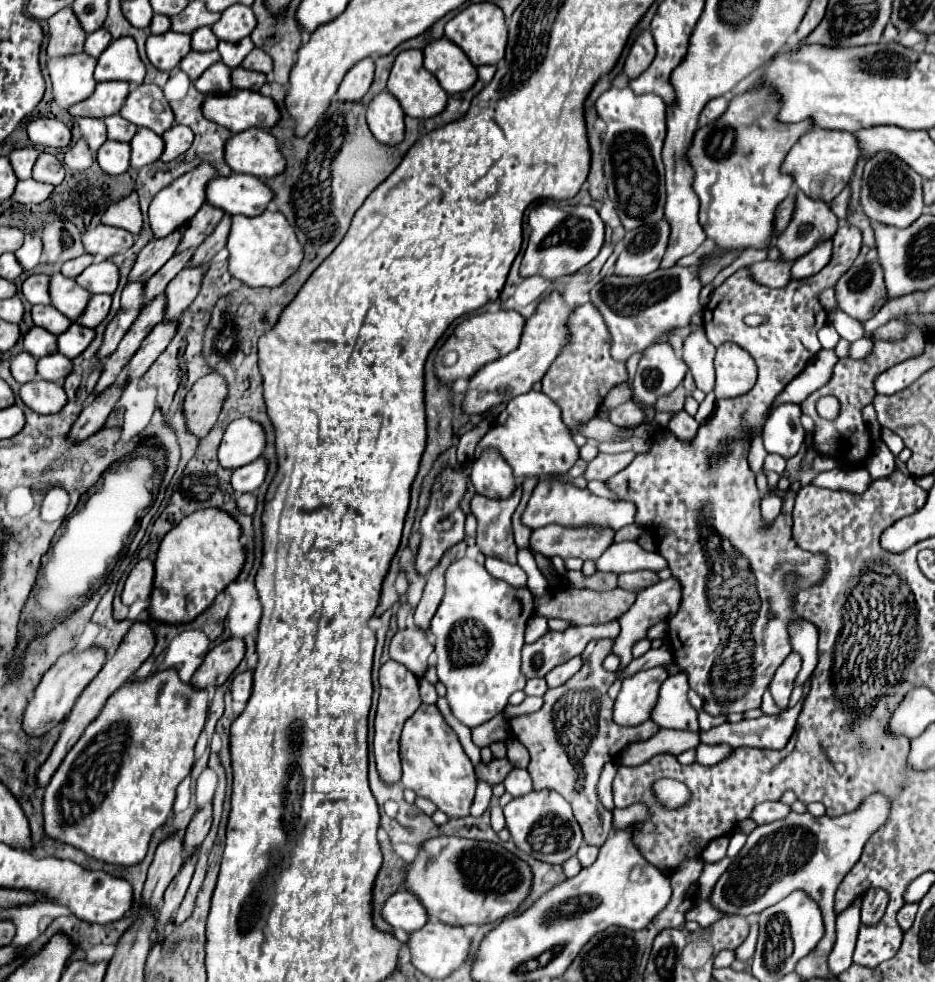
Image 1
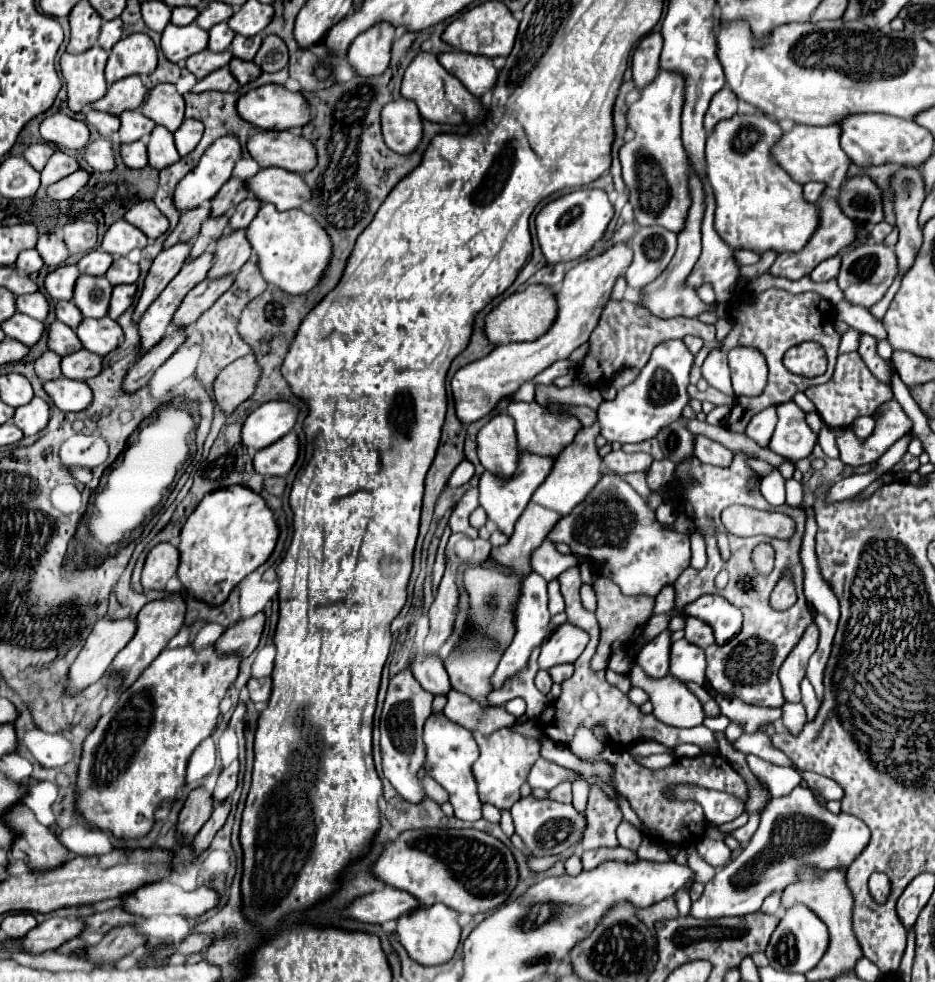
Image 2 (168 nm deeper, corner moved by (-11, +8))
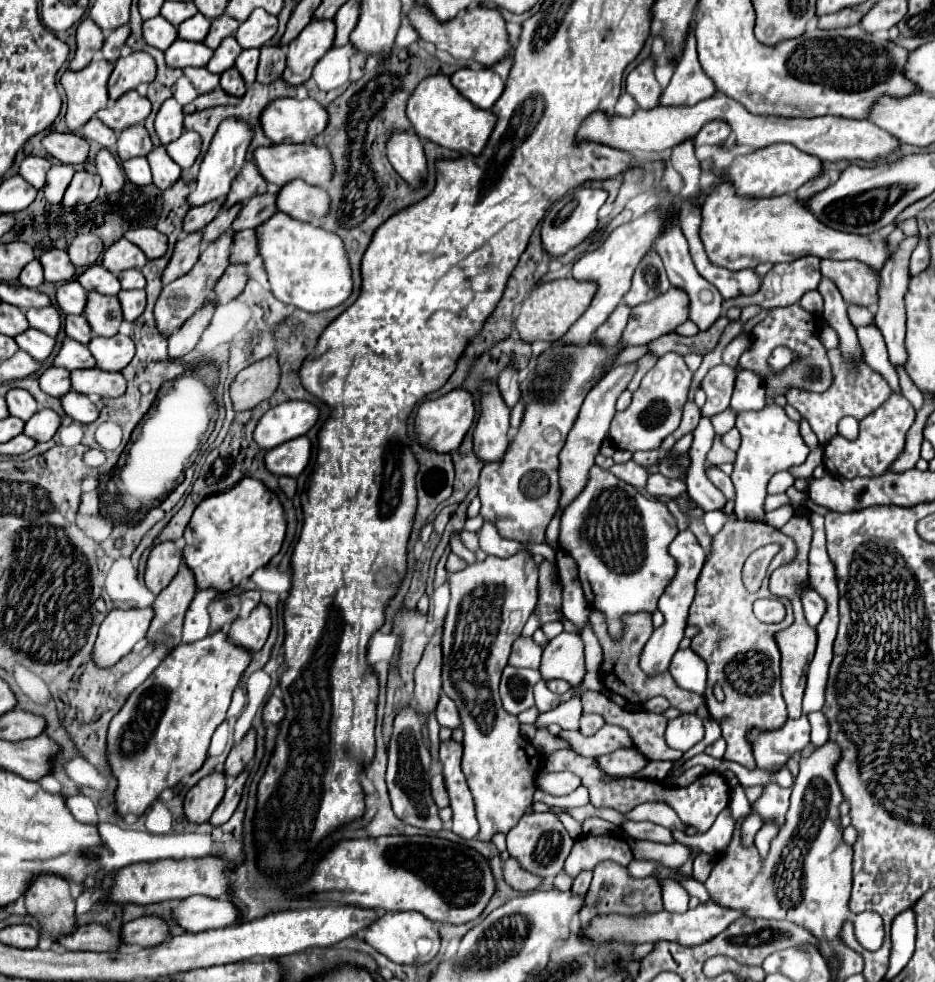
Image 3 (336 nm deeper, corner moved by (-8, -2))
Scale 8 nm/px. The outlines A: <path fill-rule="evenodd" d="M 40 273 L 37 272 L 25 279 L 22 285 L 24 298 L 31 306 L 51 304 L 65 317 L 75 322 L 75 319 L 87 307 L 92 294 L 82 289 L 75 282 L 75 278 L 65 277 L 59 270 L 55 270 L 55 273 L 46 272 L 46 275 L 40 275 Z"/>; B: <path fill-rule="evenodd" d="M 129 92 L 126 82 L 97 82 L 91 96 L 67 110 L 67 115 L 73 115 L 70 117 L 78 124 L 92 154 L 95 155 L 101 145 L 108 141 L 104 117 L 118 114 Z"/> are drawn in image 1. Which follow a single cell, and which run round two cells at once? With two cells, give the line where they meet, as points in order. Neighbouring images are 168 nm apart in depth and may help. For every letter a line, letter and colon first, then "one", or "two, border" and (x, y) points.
A: two, border (50, 273), (47, 281), (50, 303)
B: two, border (103, 118), (82, 116), (75, 119)

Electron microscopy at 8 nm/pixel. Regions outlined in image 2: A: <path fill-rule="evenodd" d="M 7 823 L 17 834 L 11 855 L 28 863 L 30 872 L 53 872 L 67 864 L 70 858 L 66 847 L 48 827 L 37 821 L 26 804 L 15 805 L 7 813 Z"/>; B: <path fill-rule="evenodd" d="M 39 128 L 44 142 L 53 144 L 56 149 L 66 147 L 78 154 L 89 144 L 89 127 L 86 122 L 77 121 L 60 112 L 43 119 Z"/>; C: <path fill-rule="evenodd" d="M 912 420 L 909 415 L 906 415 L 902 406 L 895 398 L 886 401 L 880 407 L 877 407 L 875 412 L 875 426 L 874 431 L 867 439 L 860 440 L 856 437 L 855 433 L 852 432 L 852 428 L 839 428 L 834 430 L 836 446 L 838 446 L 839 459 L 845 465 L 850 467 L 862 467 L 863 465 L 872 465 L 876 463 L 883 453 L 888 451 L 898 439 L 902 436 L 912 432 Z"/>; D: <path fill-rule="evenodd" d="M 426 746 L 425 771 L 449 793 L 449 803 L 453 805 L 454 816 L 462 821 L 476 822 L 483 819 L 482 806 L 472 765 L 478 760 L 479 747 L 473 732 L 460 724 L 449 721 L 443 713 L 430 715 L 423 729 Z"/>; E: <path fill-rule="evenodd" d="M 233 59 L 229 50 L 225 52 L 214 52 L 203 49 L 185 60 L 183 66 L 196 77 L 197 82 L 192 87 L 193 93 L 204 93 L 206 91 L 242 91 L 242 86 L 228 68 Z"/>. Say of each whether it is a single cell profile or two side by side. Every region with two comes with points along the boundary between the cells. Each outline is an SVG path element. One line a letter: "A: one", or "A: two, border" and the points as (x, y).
A: one
B: one
C: one
D: one
E: two, border (227, 67), (217, 68), (197, 80)

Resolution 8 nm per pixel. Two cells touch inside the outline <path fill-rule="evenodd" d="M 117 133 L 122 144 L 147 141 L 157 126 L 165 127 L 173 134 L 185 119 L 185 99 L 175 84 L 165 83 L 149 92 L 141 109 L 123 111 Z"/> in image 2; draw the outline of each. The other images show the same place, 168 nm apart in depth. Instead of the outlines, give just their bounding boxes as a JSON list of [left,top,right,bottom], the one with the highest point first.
[[139,84,185,134],[117,110,157,144]]

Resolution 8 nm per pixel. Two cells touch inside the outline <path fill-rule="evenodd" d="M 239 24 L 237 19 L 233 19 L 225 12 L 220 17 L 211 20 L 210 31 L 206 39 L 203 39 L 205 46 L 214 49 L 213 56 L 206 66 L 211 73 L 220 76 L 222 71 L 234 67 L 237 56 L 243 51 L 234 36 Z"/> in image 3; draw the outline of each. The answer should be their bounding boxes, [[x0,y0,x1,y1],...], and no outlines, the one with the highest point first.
[[203,12,240,49],[207,36,243,76]]

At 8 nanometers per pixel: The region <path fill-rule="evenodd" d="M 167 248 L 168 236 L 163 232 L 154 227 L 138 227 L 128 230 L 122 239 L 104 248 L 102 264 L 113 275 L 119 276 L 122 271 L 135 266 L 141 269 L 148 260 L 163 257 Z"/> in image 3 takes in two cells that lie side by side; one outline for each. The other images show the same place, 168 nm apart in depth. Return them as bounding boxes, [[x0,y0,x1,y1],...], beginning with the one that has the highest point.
[[124,226,168,260],[102,236,148,276]]

